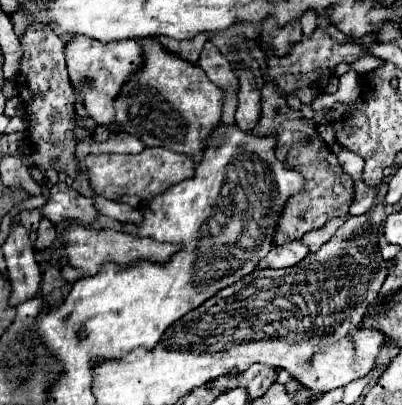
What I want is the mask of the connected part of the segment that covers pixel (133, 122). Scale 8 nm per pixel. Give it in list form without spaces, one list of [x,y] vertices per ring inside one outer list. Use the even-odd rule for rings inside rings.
[[[142,38],[142,66],[130,74],[120,94],[114,98],[116,108],[116,124],[126,134],[132,134],[144,142],[144,146],[162,146],[182,154],[200,154],[204,148],[204,138],[220,124],[222,116],[222,92],[216,84],[208,80],[204,70],[198,64],[188,60],[180,60],[172,56],[156,38]]]

